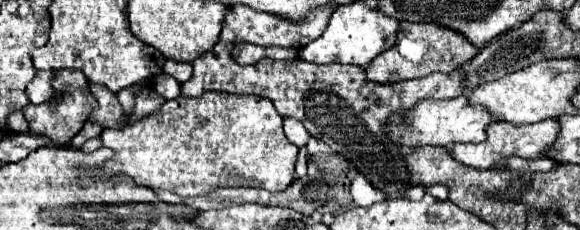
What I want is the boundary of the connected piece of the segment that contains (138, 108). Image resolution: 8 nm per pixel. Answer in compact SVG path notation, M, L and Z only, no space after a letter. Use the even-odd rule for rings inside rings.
M138 97L138 99L136 99L136 105L134 105L134 113L130 115L128 123L134 123L138 117L144 117L144 115L154 113L156 109L160 109L162 103L164 103L162 97L156 97L156 99L150 99L150 97Z

